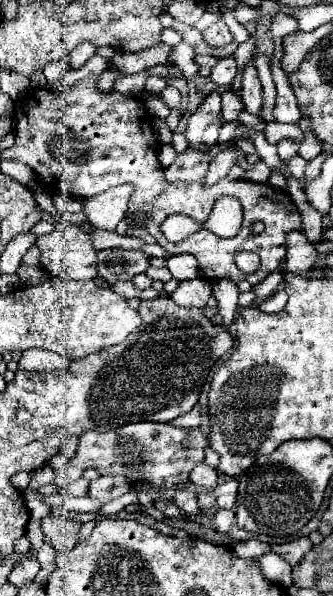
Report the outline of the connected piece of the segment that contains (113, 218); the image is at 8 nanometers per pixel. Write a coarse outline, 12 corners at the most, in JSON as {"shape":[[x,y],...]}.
{"shape":[[120,184],[84,200],[94,228],[116,230],[124,218],[132,184]]}

